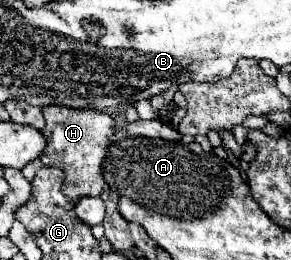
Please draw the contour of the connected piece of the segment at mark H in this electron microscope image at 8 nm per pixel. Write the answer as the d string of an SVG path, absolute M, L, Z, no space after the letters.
M47 106L41 110L47 126L43 128L43 136L47 138L47 146L43 156L39 158L45 166L57 166L65 172L65 180L61 192L75 204L81 196L99 196L107 186L101 176L101 164L107 156L107 148L111 144L111 136L115 134L115 122L111 116L93 110L73 110L63 106Z

